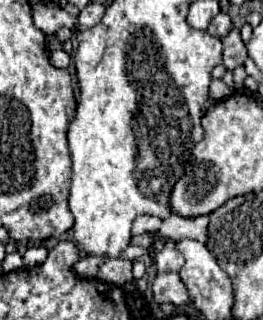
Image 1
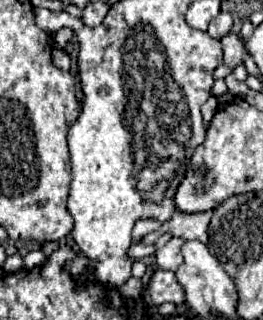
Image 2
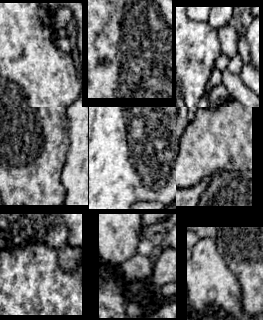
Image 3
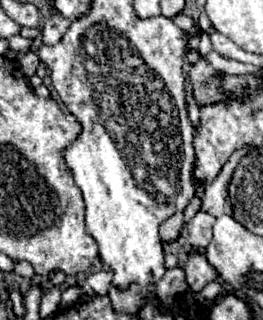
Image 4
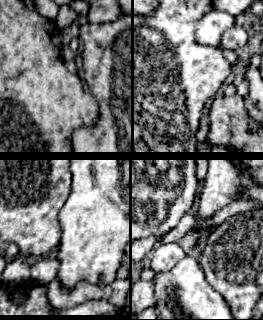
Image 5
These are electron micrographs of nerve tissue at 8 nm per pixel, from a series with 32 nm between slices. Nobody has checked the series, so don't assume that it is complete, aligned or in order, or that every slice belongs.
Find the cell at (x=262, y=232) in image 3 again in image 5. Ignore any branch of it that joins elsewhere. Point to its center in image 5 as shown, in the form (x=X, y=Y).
(x=242, y=255)

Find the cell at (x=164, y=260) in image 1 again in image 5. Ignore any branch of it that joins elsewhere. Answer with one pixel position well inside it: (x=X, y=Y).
(x=166, y=255)

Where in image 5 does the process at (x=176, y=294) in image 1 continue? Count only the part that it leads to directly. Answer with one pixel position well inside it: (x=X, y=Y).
(x=141, y=297)

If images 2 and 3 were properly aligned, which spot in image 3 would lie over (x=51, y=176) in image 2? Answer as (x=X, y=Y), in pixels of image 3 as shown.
(x=49, y=146)

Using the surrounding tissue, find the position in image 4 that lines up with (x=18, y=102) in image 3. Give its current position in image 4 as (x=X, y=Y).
(x=17, y=159)

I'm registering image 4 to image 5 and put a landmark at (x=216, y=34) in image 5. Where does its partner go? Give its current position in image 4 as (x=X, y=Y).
(x=154, y=5)

